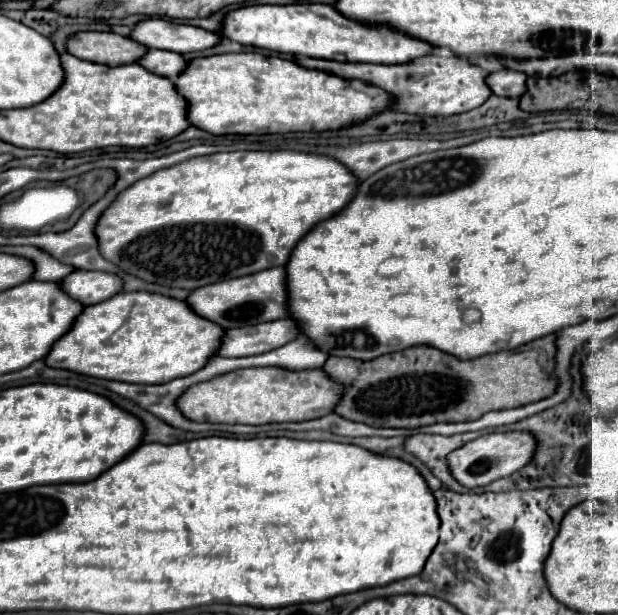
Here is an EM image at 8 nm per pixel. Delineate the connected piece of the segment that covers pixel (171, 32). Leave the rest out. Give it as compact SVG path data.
M145 20L139 22L131 34L133 40L145 44L147 48L171 50L179 54L207 50L217 46L223 36L219 32L209 32L197 26L175 24L169 20Z

